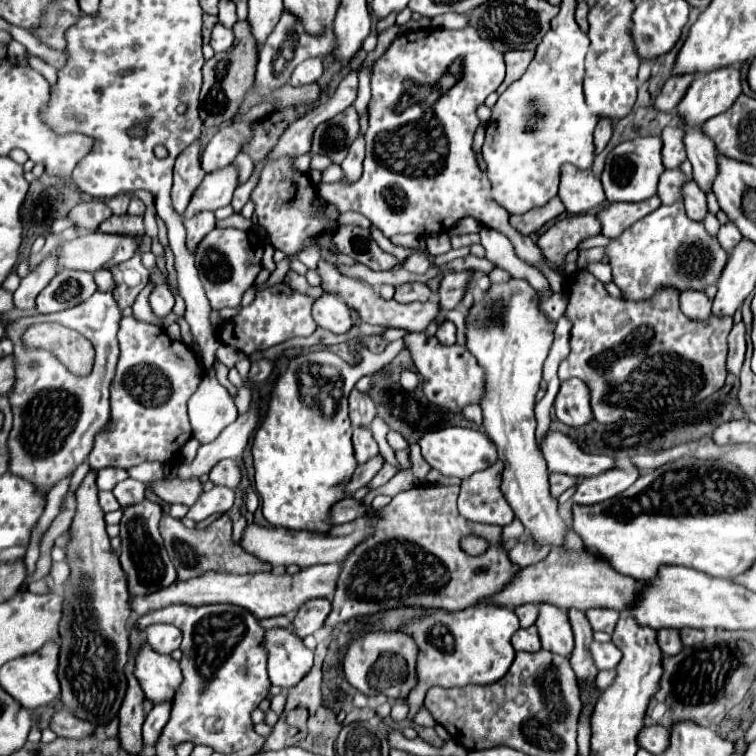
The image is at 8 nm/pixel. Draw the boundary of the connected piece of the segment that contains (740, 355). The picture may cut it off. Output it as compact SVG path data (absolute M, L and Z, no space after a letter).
M735 324L729 334L729 356L727 356L727 372L739 376L745 359L745 325Z

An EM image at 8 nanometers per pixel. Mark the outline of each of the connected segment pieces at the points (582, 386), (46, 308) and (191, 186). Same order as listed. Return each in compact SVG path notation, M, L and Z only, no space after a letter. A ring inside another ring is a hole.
M579 378L561 382L559 394L555 398L555 410L557 410L557 418L563 424L569 424L569 426L587 424L593 418L587 384Z
M61 270L37 296L37 310L41 314L61 312L85 302L97 290L93 274Z
M201 140L187 146L181 152L181 156L175 160L171 200L179 214L185 212L195 188L201 184L201 180L205 176L205 172L201 170L201 164L199 164L199 156L201 156Z

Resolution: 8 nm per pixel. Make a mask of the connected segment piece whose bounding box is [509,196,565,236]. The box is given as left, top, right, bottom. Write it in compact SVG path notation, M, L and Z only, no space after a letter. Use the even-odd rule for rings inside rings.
M555 196L551 200L551 204L545 204L543 208L533 208L521 216L511 216L509 224L523 236L529 236L533 232L537 232L541 226L545 226L549 220L557 218L559 214L563 214L565 208L561 204L561 200Z

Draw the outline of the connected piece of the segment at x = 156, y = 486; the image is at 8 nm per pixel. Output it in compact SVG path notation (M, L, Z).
M153 480L153 482L147 482L147 488L161 500L161 502L167 502L167 504L187 504L187 502L195 502L199 500L199 496L203 494L203 486L199 480Z

